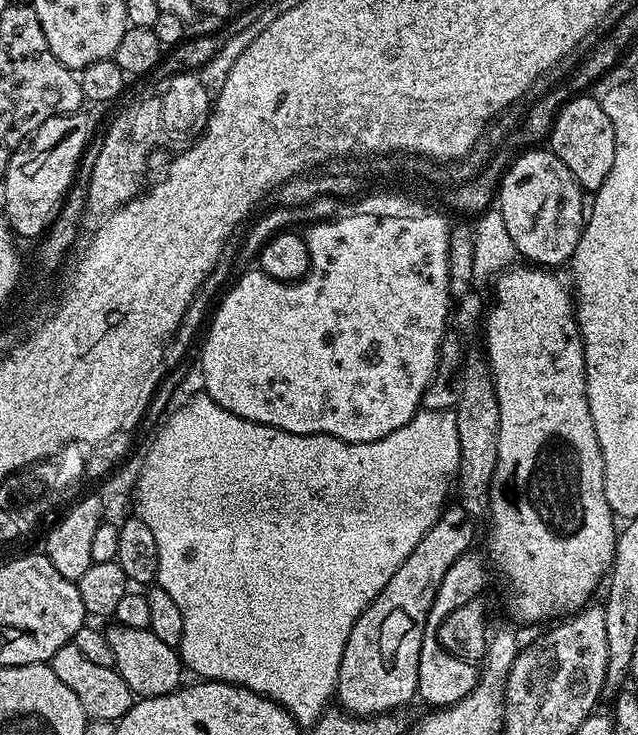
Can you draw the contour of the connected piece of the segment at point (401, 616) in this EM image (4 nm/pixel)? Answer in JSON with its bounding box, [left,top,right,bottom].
[335,506,476,717]

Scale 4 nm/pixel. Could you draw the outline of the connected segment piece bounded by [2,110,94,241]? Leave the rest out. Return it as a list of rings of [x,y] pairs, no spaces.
[[[81,110],[46,118],[42,126],[30,139],[17,148],[10,158],[6,170],[2,173],[4,180],[4,208],[2,214],[8,220],[8,226],[17,237],[35,241],[48,231],[48,225],[56,217],[64,202],[72,180],[81,167],[80,159],[84,147],[94,134],[92,120],[87,111]]]

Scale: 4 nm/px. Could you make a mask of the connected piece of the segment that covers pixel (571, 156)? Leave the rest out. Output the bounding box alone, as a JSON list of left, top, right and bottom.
[550,94,614,194]

